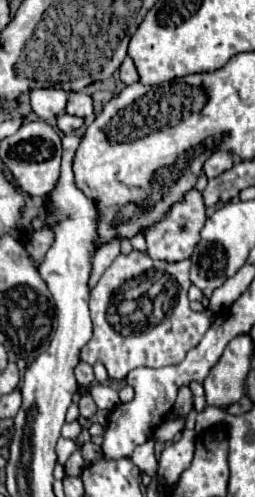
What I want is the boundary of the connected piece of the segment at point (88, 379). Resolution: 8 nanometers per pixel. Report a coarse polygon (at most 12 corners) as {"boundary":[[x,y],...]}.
{"boundary":[[80,362],[76,366],[76,380],[82,386],[94,382],[90,364]]}

